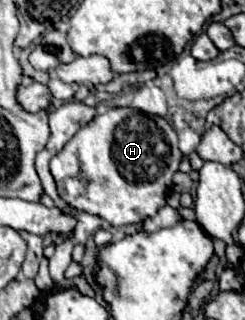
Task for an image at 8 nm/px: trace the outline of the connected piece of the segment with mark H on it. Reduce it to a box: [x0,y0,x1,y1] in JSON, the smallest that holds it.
[51,107,179,227]

